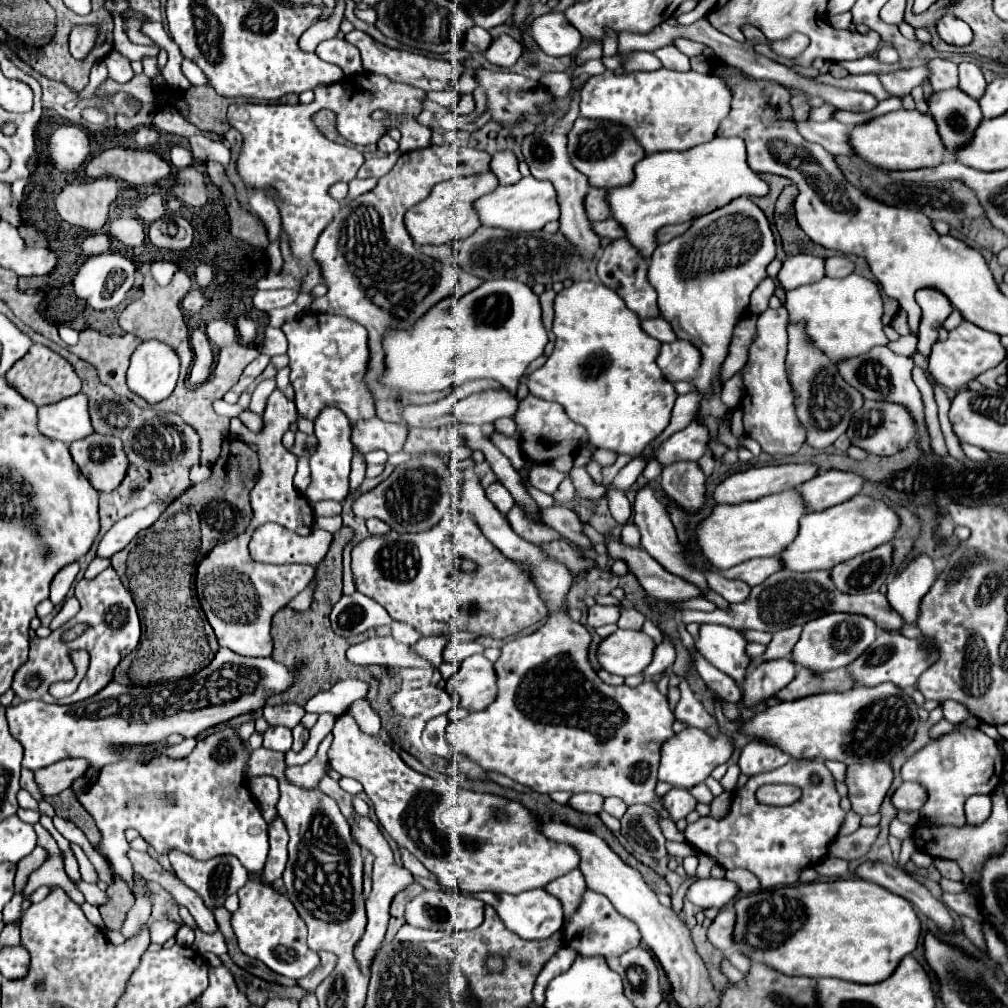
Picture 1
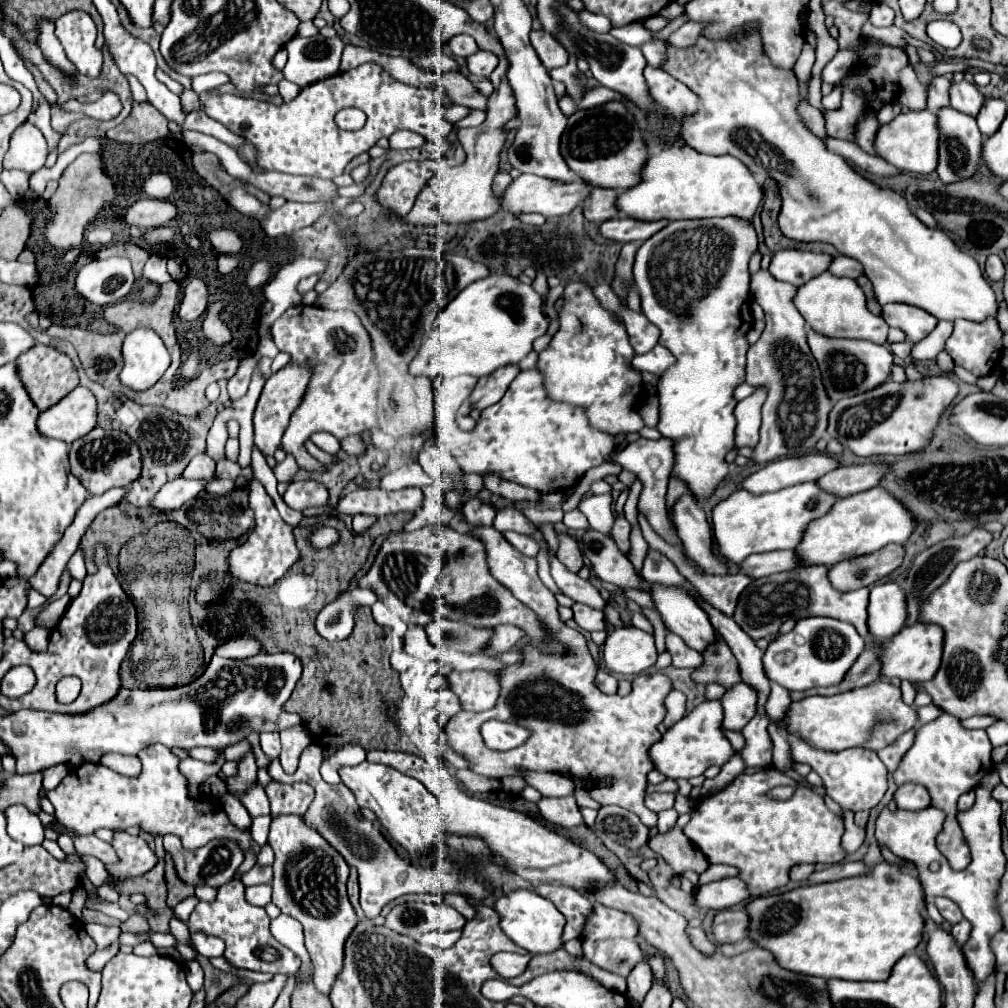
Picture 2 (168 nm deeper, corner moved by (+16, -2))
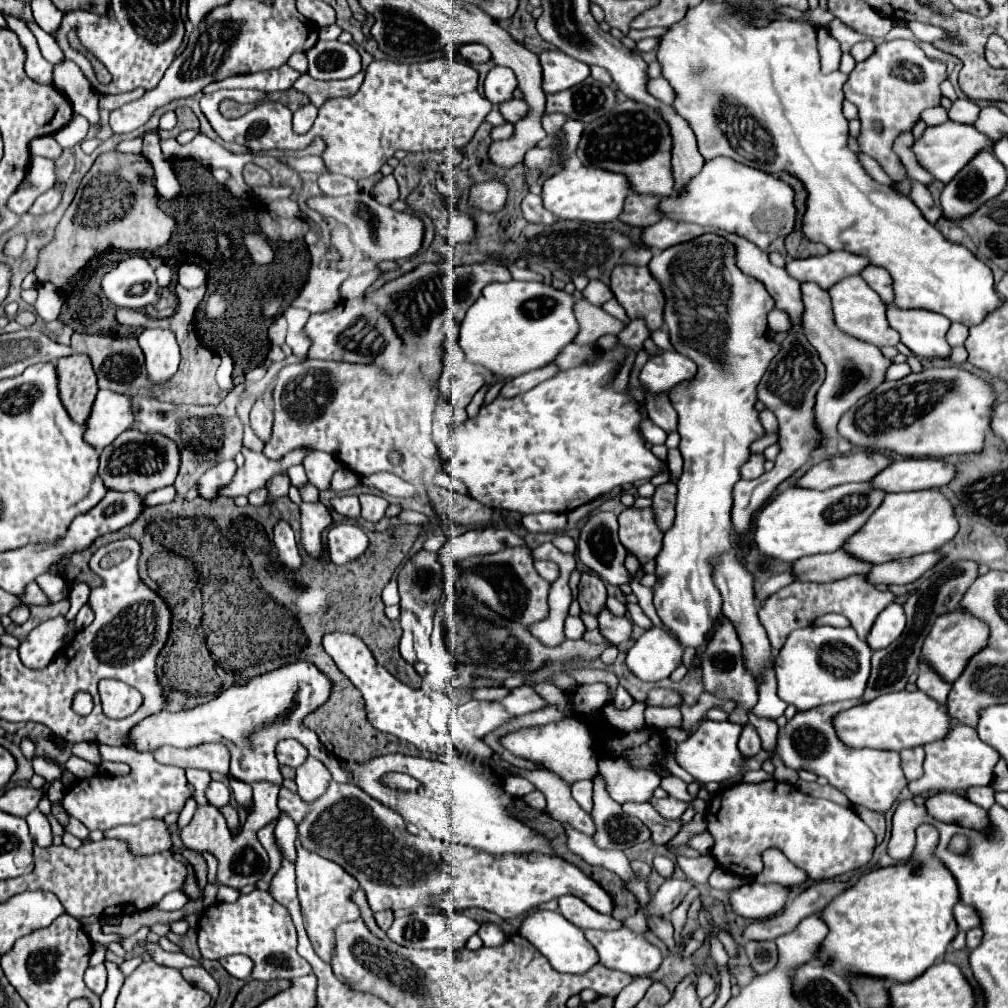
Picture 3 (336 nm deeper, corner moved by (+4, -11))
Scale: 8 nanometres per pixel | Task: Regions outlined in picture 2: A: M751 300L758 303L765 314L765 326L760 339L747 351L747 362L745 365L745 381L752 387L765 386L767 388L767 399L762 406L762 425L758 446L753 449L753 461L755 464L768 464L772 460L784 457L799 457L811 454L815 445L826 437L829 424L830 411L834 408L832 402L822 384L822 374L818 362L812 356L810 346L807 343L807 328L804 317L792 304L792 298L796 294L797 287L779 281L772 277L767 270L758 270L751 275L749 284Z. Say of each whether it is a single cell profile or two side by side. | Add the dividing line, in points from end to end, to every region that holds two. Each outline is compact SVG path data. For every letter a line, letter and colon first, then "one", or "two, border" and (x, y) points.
A: one

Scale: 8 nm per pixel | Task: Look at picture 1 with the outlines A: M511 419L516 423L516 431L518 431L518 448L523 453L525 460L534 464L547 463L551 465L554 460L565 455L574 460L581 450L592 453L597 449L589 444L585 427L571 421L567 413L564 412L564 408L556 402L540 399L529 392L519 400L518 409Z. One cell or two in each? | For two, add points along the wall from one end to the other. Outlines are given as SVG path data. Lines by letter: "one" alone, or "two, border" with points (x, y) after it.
A: one

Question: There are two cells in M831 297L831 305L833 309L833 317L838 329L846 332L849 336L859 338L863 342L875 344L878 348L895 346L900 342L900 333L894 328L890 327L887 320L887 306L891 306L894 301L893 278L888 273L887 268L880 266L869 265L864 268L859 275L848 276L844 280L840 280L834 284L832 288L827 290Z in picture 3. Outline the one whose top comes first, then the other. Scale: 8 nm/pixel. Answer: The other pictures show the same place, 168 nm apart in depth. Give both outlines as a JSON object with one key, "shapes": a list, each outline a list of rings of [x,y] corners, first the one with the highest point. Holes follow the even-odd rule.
{"shapes":[[[[869,265],[859,275],[880,296],[884,304],[891,306],[894,301],[893,278],[887,268]]],[[[860,275],[848,276],[844,280],[840,280],[837,284],[834,284],[832,288],[827,290],[831,297],[831,305],[833,309],[833,317],[838,329],[842,332],[846,332],[849,336],[859,338],[863,342],[869,342],[875,344],[878,348],[895,346],[900,342],[900,333],[894,328],[890,327],[887,320],[887,305],[881,300],[880,296],[868,284],[865,280],[861,279]]]]}

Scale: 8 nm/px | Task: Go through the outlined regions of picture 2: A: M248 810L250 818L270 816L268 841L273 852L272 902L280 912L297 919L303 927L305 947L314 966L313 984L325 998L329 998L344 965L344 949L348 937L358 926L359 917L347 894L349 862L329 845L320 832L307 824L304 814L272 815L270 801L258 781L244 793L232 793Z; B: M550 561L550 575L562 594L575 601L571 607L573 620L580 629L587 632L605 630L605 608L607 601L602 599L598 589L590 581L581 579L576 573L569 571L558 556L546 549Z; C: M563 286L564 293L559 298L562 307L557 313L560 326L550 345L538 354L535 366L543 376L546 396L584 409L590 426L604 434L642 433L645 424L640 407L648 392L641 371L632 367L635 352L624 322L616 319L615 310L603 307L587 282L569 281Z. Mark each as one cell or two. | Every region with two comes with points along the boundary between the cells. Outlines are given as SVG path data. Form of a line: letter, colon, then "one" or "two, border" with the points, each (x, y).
A: one
B: two, border (576, 602), (581, 602), (604, 612)
C: one

